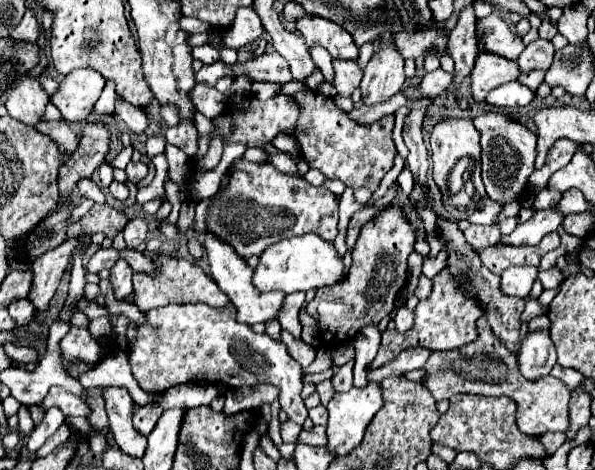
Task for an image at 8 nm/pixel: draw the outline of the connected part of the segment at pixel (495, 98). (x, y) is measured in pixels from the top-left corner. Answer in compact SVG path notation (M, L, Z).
M513 81L489 91L489 95L485 97L485 103L495 109L519 109L519 107L529 105L533 97L535 95L525 85Z

